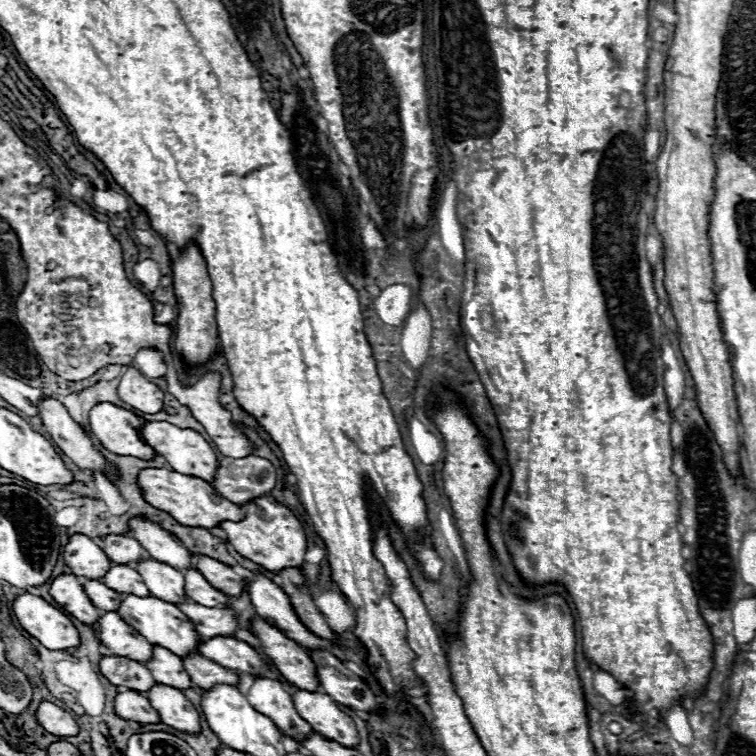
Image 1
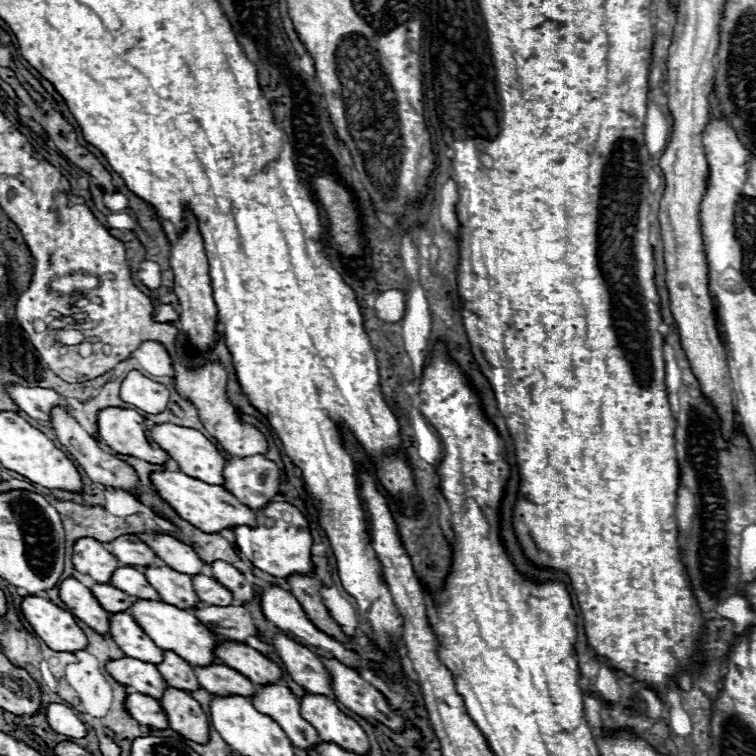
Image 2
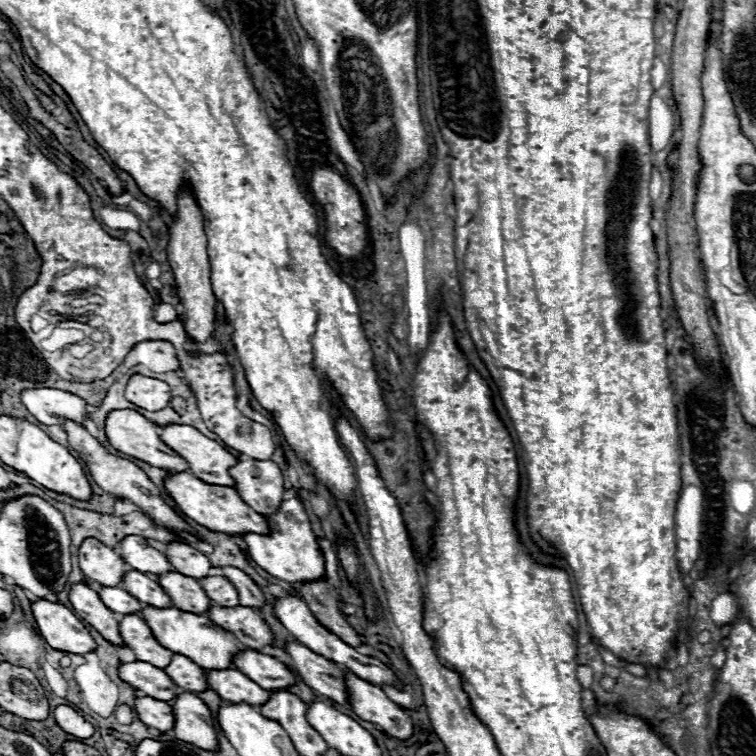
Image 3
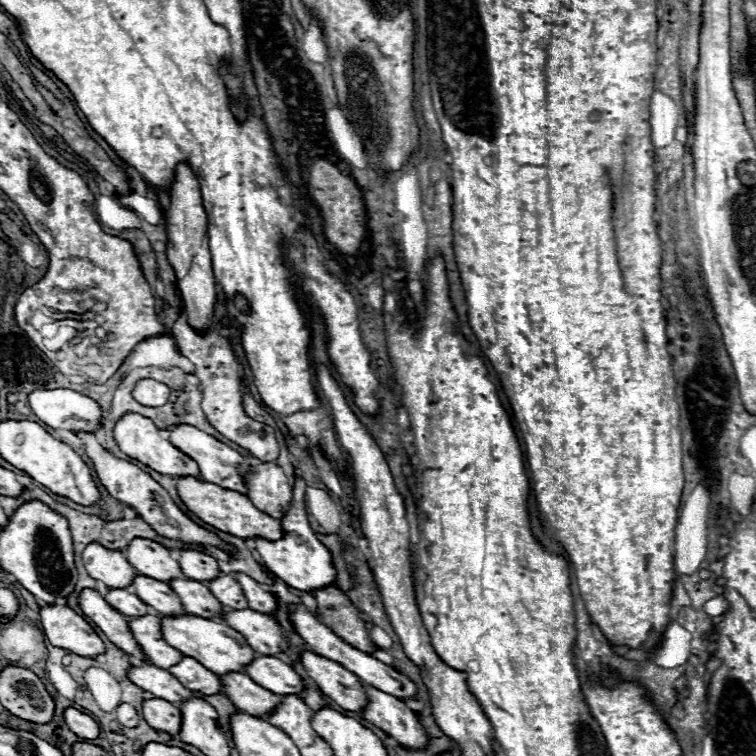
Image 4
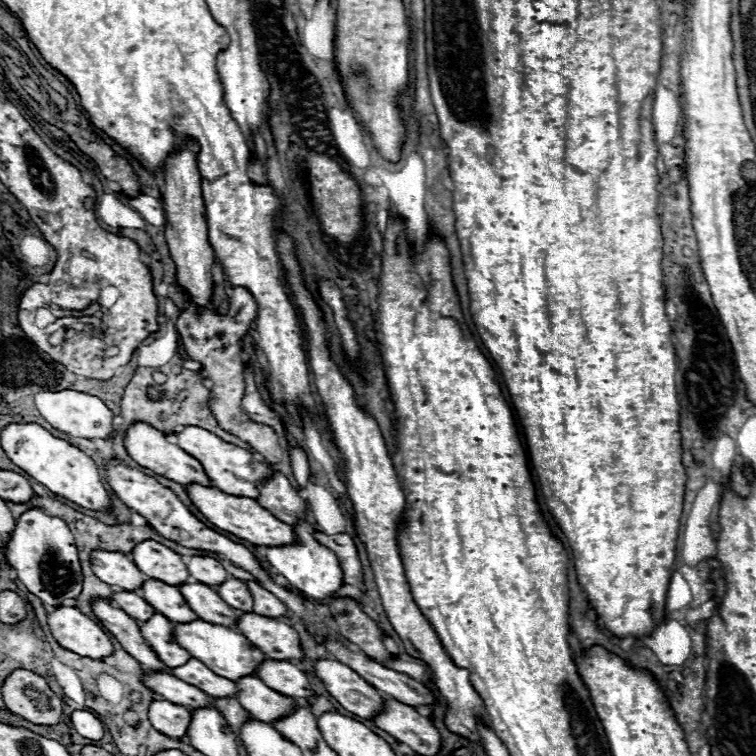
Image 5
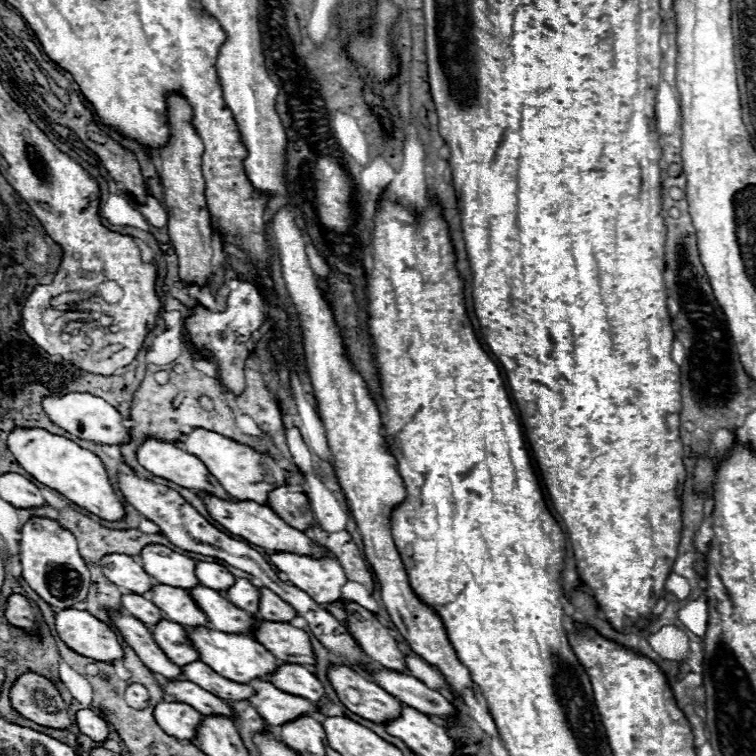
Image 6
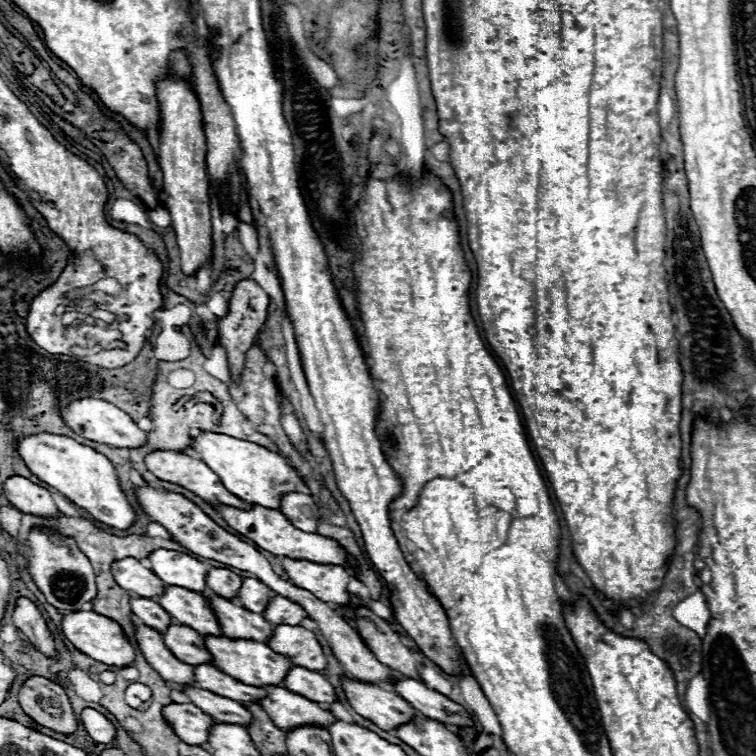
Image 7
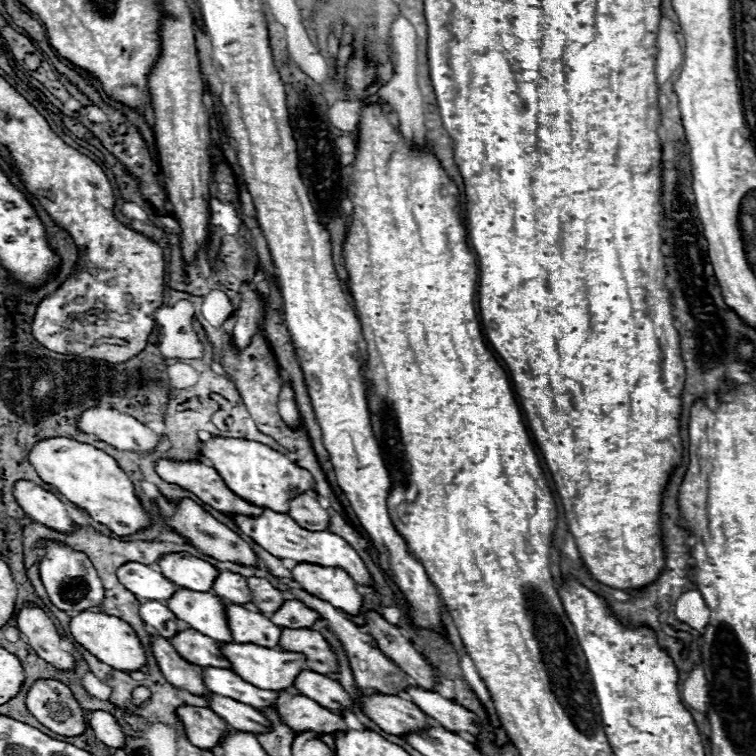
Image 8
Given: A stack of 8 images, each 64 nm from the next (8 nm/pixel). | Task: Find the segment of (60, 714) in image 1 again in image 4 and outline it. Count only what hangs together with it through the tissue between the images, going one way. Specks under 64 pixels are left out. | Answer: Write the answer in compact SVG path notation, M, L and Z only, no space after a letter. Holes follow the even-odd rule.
M66 708L64 710L64 722L68 724L68 728L84 738L84 740L94 740L100 736L100 724L90 716L90 714L84 714L76 708Z

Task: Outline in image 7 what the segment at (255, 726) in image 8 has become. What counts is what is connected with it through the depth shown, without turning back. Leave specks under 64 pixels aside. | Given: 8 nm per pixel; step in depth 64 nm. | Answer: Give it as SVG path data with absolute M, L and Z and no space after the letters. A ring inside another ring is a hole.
M186 686L184 692L192 698L192 702L198 708L202 708L206 714L210 714L218 722L248 726L254 720L254 716L236 700L228 700L224 696L218 696L214 692L208 692L208 690L202 690L202 688L194 688L194 686Z

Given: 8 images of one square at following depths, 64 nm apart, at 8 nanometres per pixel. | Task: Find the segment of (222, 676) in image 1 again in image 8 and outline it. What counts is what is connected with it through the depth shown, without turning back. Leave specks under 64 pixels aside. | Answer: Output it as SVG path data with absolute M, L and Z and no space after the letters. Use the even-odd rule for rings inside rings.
M280 690L280 696L274 706L282 720L296 732L316 732L316 734L336 734L338 730L348 730L342 716L336 712L318 706L306 696L292 696L286 690Z

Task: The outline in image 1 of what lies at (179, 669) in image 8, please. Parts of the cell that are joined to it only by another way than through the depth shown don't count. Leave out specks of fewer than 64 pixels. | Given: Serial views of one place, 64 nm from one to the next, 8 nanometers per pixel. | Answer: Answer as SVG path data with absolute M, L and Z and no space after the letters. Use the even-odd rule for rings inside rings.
M72 574L54 578L50 582L50 594L68 614L72 614L74 618L88 626L94 626L96 620L100 618L100 610L90 602L82 584Z

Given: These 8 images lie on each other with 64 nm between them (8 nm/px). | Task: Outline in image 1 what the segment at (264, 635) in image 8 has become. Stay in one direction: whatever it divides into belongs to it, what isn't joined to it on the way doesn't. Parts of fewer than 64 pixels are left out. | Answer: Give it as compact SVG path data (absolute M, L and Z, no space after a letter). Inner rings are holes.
M142 560L136 564L136 570L144 584L148 584L152 596L160 596L160 600L168 600L170 604L182 604L188 600L184 592L184 574L172 566L156 560Z

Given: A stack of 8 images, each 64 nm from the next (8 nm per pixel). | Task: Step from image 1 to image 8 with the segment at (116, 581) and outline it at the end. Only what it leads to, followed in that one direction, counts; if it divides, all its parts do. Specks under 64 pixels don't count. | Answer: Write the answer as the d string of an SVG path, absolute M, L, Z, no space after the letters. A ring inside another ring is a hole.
M184 588L176 592L166 604L178 620L186 622L198 632L204 632L204 636L212 636L214 640L226 644L232 640L224 598L212 592L194 592Z

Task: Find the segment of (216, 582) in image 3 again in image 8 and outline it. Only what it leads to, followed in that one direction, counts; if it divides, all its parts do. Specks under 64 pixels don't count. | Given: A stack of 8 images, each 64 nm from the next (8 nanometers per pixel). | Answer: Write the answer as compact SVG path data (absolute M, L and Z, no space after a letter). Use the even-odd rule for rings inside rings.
M248 578L248 588L254 594L254 606L262 612L262 614L272 614L280 608L280 604L284 604L284 592L274 588L270 584L270 580L266 578Z

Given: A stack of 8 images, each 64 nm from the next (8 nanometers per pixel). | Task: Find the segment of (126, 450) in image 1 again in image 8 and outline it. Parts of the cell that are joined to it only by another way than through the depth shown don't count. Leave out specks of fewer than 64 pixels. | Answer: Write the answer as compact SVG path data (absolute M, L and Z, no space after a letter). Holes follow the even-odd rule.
M158 460L158 462L156 462L156 472L158 472L158 476L160 476L164 482L176 484L176 486L180 486L180 488L184 488L184 490L190 490L190 492L196 494L204 504L212 506L214 510L218 510L218 512L222 512L222 514L260 516L260 512L264 512L264 508L254 506L254 504L242 500L240 496L236 496L236 494L224 484L222 476L220 476L214 468L206 466L204 462L198 462L198 464L196 464L196 462L178 462L178 460Z

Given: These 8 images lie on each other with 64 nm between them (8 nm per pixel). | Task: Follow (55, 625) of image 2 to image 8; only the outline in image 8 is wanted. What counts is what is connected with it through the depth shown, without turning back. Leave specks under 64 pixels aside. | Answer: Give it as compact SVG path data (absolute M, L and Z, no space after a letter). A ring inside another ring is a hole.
M80 612L78 616L72 618L70 622L70 632L74 636L74 640L78 644L82 644L90 654L94 654L100 662L116 668L116 670L122 670L122 672L136 672L136 670L142 670L146 664L148 664L148 658L146 658L146 648L142 644L142 640L136 636L134 628L116 618L116 616L110 616L110 614L96 614L96 612Z

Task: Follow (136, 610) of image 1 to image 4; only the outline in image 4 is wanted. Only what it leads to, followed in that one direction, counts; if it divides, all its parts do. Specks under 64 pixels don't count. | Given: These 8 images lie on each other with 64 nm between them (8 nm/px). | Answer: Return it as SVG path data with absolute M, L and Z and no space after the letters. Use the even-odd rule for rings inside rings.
M192 614L182 618L162 616L162 632L164 640L172 648L184 652L184 656L200 660L200 664L204 664L210 672L216 672L218 676L222 676L224 672L242 672L256 658L256 652L248 646L244 636L240 636L236 630L218 620L206 620Z

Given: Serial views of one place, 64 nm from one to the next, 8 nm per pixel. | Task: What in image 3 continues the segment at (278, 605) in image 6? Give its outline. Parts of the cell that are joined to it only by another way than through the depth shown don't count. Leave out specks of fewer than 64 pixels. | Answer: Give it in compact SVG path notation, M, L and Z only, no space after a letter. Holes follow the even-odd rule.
M226 566L226 568L222 568L222 576L226 576L236 586L240 604L248 604L248 608L262 608L266 604L266 596L258 588L258 584L242 570Z

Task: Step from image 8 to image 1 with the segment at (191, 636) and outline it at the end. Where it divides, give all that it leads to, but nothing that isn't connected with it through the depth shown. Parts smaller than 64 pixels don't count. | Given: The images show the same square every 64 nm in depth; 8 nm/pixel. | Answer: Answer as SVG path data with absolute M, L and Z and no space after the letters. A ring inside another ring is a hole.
M106 612L100 616L98 624L92 626L100 642L110 648L116 656L128 656L132 660L150 660L152 658L152 644L136 632L132 626L128 626L120 614Z

